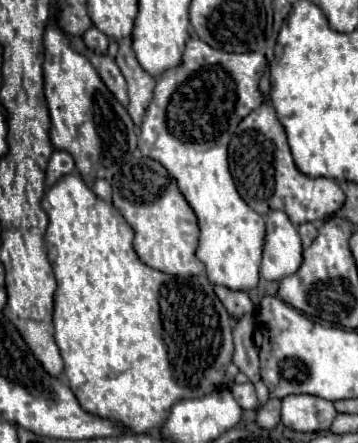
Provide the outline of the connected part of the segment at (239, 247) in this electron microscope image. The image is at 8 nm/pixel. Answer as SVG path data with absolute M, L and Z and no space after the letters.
M188 39L182 65L176 67L176 71L166 71L158 79L154 99L146 109L138 139L142 155L152 157L166 167L166 171L176 179L180 193L194 209L200 227L196 257L206 265L210 283L224 285L234 291L250 291L258 285L260 255L264 243L264 217L250 209L236 191L228 169L228 143L240 119L244 119L248 111L260 107L262 103L258 81L264 73L264 63L264 53L226 53L212 49L208 43L200 43L200 39Z

